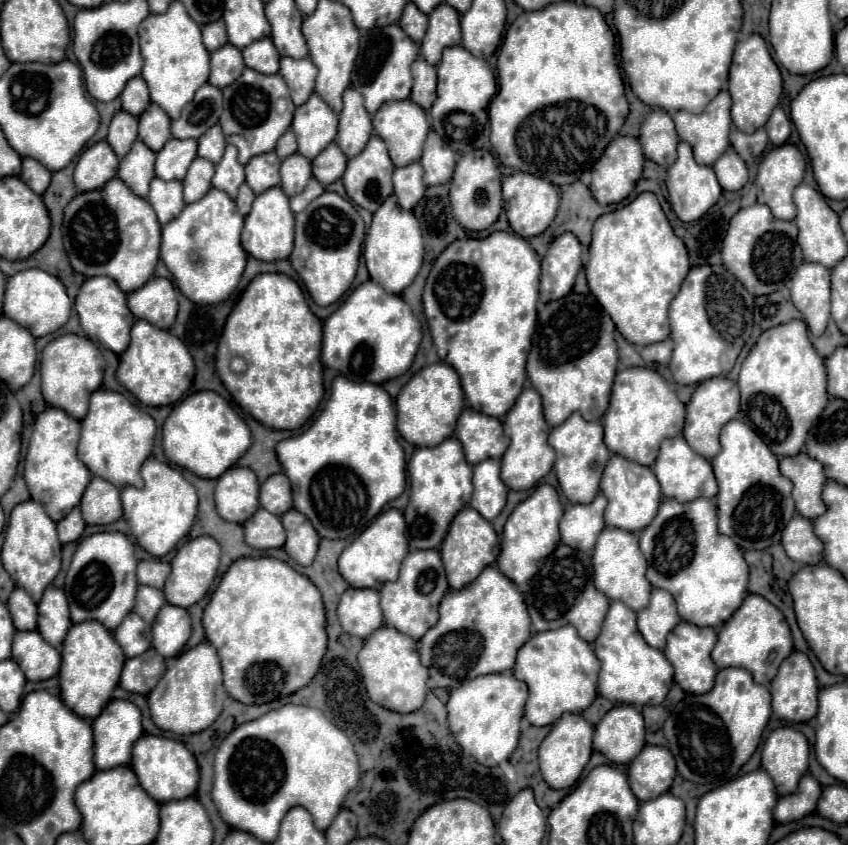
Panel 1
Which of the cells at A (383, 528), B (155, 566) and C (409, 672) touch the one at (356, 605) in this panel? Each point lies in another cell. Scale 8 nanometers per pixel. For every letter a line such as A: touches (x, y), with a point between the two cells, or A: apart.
A: touches (365, 588)
B: apart
C: touches (374, 631)

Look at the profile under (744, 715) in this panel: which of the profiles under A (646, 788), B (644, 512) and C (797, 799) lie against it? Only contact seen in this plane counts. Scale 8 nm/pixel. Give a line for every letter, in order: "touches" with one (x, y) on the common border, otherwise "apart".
A: touches (674, 759)
B: apart
C: apart

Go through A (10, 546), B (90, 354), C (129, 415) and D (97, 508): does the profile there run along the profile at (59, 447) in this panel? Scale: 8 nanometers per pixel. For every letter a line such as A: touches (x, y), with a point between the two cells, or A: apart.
A: touches (44, 509)
B: touches (65, 411)
C: touches (76, 451)
D: touches (83, 491)

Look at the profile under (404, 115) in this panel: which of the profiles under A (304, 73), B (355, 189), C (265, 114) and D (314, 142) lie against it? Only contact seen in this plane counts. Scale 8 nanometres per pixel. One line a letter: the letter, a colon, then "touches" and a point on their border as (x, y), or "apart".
A: apart
B: touches (386, 148)
C: apart
D: apart

